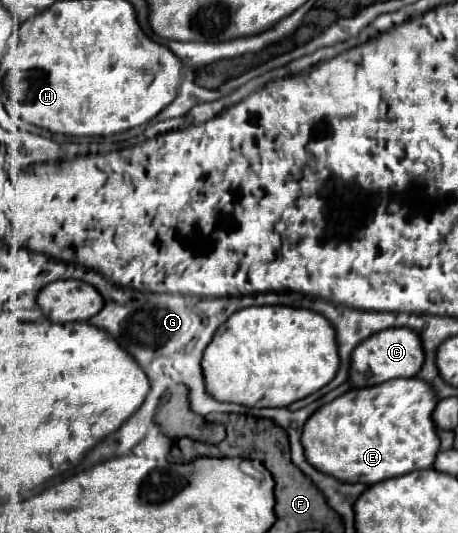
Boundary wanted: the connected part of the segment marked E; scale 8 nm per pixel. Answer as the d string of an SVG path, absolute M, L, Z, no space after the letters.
M417 377L352 389L320 407L306 421L302 433L306 459L316 469L344 483L364 485L374 485L416 469L430 469L440 451L440 439L432 417L436 405L436 391Z

